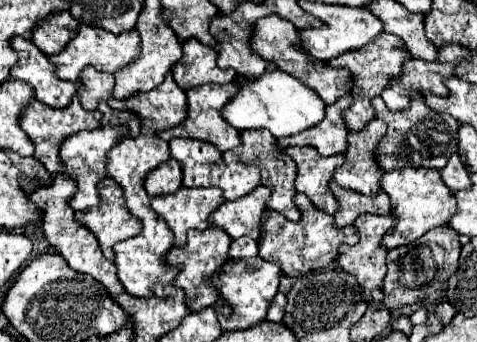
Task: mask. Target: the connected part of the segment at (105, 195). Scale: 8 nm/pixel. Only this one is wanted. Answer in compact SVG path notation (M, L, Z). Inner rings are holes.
M104 178L100 180L98 188L102 204L84 212L76 212L76 220L80 220L98 236L104 256L114 260L114 244L130 236L138 236L142 224L138 224L134 216L130 216L130 210L126 208L122 196L122 186L116 184L116 180Z

